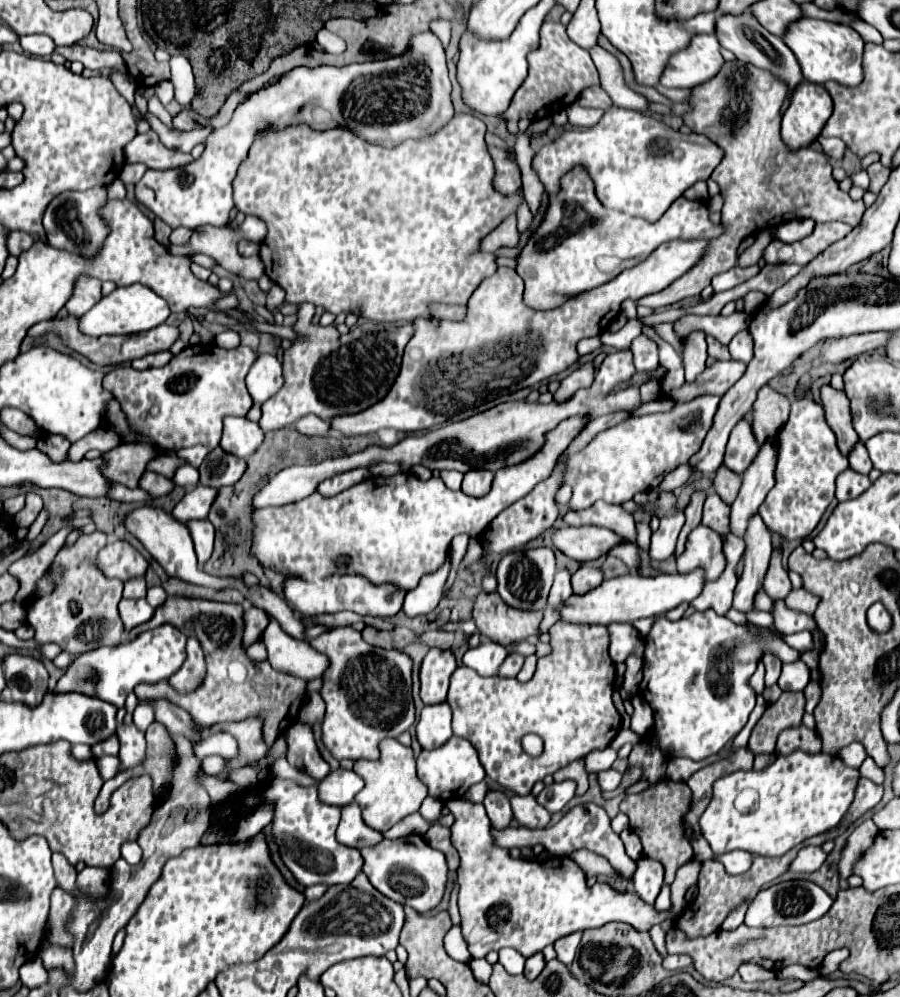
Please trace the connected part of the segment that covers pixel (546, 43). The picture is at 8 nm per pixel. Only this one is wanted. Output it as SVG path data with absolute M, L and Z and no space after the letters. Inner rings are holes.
M551 21L543 23L541 43L535 51L527 55L527 61L529 61L529 75L523 81L523 85L515 91L509 109L503 113L507 125L517 125L517 121L523 117L529 119L541 117L541 109L547 105L557 105L557 109L569 107L585 87L599 83L599 73L591 55L577 43L567 41L567 31L563 23L551 23Z

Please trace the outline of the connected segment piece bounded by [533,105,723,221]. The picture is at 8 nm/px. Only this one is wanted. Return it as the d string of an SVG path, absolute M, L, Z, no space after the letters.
M613 105L591 129L569 129L553 143L543 145L533 157L533 171L547 195L557 195L561 191L561 177L573 167L583 167L595 183L597 199L605 207L657 221L687 187L709 179L721 157L721 147L704 135L684 134L651 115Z

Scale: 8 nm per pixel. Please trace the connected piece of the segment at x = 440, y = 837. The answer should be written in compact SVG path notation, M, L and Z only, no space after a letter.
M433 825L427 833L425 833L425 839L435 847L435 849L441 849L445 855L457 855L453 853L453 847L451 847L451 841L449 841L449 827L443 827L443 825Z

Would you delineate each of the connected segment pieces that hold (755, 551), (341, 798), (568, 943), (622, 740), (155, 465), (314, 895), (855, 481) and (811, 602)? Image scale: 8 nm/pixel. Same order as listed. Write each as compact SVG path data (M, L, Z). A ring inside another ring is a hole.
M755 515L745 533L745 571L735 587L733 597L733 607L741 613L755 611L755 595L759 589L763 589L765 569L769 569L771 563L771 541L771 531L765 527L763 519Z
M337 769L331 771L321 783L319 783L319 797L323 803L327 805L349 805L353 803L355 795L361 791L363 787L363 779L355 773L355 771L347 771L347 769Z
M571 933L571 935L567 935L567 937L557 939L557 943L555 943L557 959L559 959L561 963L565 963L565 965L567 965L567 963L573 963L573 959L575 959L575 955L577 955L579 943L581 943L581 933Z
M621 731L615 739L613 739L613 743L611 743L611 747L613 749L621 749L625 743L639 743L643 737L639 737L639 735L635 735L633 731Z
M159 455L159 457L155 457L155 459L149 461L147 469L149 469L149 471L157 471L157 473L165 473L165 475L169 475L169 479L171 479L173 473L175 473L175 469L177 469L179 465L183 465L183 463L185 463L185 461L177 459L175 455Z
M319 883L319 885L313 885L313 887L307 887L303 893L305 893L305 903L313 903L313 901L317 901L317 899L321 899L321 895L325 895L325 891L327 891L329 887L327 885L323 885L323 883Z
M847 469L843 471L839 477L837 477L837 501L849 501L849 499L855 499L857 495L865 493L869 487L871 487L871 479L865 477L865 475L859 475L855 473L853 469Z
M793 589L791 595L785 599L785 605L787 605L789 609L807 613L809 617L815 613L817 603L819 603L819 597L813 595L813 593L809 593L809 591L805 591L805 589Z

